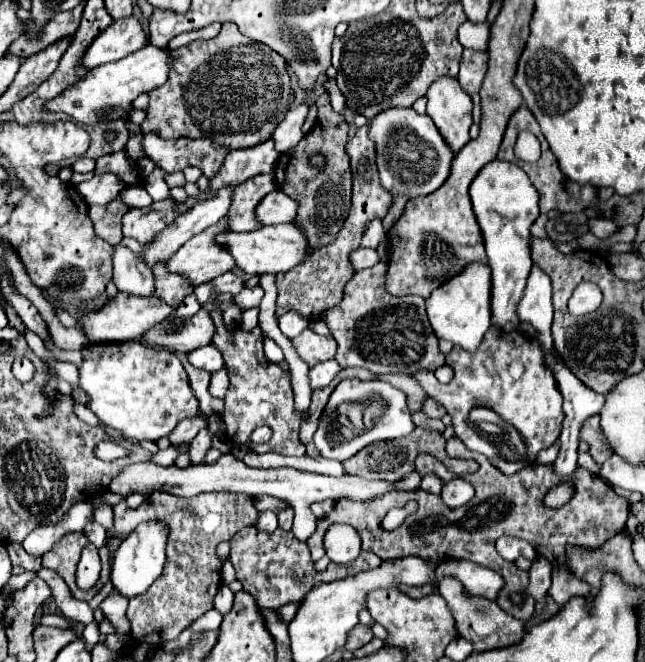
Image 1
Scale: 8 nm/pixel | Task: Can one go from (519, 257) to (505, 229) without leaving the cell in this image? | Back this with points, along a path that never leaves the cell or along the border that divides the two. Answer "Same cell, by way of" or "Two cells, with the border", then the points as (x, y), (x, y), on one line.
Same cell, by way of (509, 243)

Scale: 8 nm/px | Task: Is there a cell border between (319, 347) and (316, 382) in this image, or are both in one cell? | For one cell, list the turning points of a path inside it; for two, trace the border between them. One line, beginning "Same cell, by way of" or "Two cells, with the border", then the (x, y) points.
Two cells, with the border (310, 367), (317, 365), (318, 363), (334, 359)

